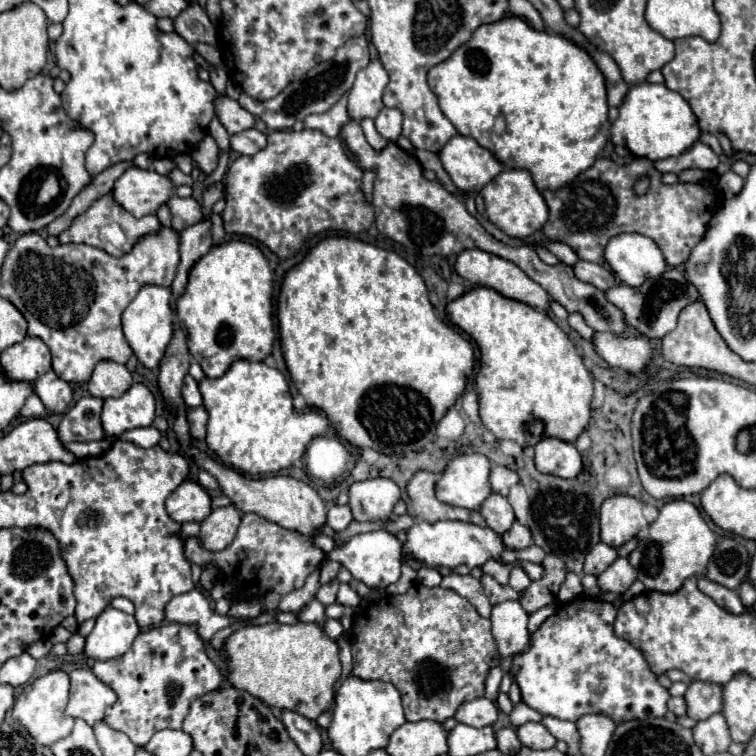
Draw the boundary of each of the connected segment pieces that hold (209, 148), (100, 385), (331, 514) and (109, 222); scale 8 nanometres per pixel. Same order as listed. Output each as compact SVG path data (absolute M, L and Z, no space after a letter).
M210 134L194 148L192 158L198 162L198 166L200 166L200 170L202 170L204 174L212 174L212 172L214 172L214 168L216 168L216 164L218 164L218 146L216 146L216 142L212 140Z
M102 360L88 382L88 392L98 398L120 398L132 386L132 374L124 364Z
M332 506L326 514L326 524L332 530L344 530L352 522L352 512L348 506Z
M106 194L106 196L98 198L84 214L80 214L72 222L72 226L68 230L64 230L58 238L60 238L62 244L70 244L70 242L74 242L74 244L88 244L88 246L102 248L102 250L106 250L112 256L122 256L126 252L130 252L132 246L136 242L140 242L144 236L158 234L160 228L162 228L162 224L160 224L156 214L134 218L130 212L126 212L122 206L118 206L110 194Z

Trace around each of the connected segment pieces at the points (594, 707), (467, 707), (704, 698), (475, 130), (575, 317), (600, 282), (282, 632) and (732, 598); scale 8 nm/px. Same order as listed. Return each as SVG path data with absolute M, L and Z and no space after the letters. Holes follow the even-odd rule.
M574 598L572 602L566 602L562 604L550 618L544 620L544 624L532 634L532 646L524 652L524 654L518 654L514 656L514 664L512 664L512 670L510 674L516 678L518 686L520 686L520 692L522 692L522 700L536 712L540 712L542 716L554 716L554 718L560 718L560 720L572 720L576 722L580 716L584 714L604 714L604 716L610 716L612 720L616 720L616 724L622 724L622 722L628 722L628 720L646 720L646 718L664 718L664 714L668 712L668 700L670 700L670 692L660 686L656 674L650 670L650 666L646 664L644 656L632 648L626 640L622 638L616 638L614 636L614 620L616 620L616 608L606 602L606 600L596 600L596 598Z
M476 698L472 702L464 702L456 716L454 716L458 722L462 724L468 724L468 726L476 726L476 728L482 728L482 726L490 726L496 722L498 718L498 708L492 700L488 698Z
M692 682L686 692L688 716L694 720L706 720L712 714L722 712L722 686L712 682Z
M516 16L480 26L446 62L428 72L428 84L438 96L444 116L462 136L472 136L504 166L528 170L540 192L544 188L562 188L564 184L570 184L584 168L590 168L596 162L608 142L610 122L606 86L594 60L570 40L550 32L538 32L526 20ZM498 116L506 118L504 136L492 132Z
M570 312L568 314L568 324L582 336L582 338L586 338L586 340L592 340L592 334L594 334L594 330L586 324L586 320L580 316L580 312Z
M580 260L580 262L576 262L576 264L572 266L572 270L574 270L574 276L576 276L578 280L588 282L588 284L600 288L600 290L608 290L608 288L612 288L614 284L618 284L616 278L614 278L604 266L594 264L594 262Z
M270 622L264 626L248 626L234 632L224 648L228 652L230 682L238 690L246 690L268 706L292 710L308 720L316 720L334 704L334 684L342 678L338 642L328 638L322 624Z
M698 578L698 588L700 588L700 592L710 596L716 604L720 604L724 610L728 610L732 614L742 614L746 610L744 604L740 602L738 594L730 588L724 588L724 586L708 580L708 578Z

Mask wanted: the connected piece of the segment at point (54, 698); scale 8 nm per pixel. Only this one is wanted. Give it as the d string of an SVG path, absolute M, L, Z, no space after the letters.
M56 670L56 672L48 672L42 678L36 678L32 684L28 684L22 690L20 698L16 700L12 718L28 730L28 734L36 740L36 744L52 746L56 740L60 740L72 732L74 718L64 714L66 704L68 704L68 688L70 688L68 674L62 670Z

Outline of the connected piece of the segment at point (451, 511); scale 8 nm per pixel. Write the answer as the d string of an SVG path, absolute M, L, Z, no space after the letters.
M416 472L414 478L408 484L408 496L416 510L418 522L438 522L438 520L462 520L472 522L478 526L486 526L486 520L472 510L456 508L440 502L434 492L436 480L432 478L432 472Z

